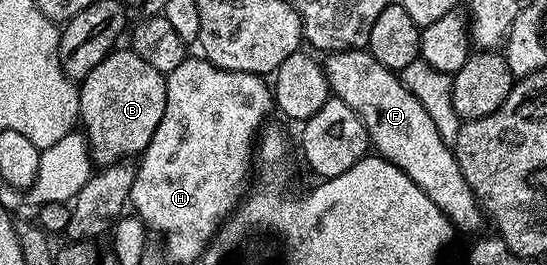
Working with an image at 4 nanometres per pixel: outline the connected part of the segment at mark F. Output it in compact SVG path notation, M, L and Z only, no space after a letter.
M368 49L338 50L330 53L326 58L329 59L324 59L323 67L329 81L330 91L336 97L341 98L343 104L349 105L357 113L359 120L363 120L363 124L367 128L370 147L380 157L399 167L408 178L415 180L415 184L419 184L419 188L423 188L425 195L449 217L449 221L458 231L466 230L467 233L476 235L478 233L476 230L481 226L481 218L483 222L481 203L478 202L471 184L467 184L467 180L459 168L454 147L440 138L434 121L431 120L431 116L428 115L420 100L405 87L402 79L394 71L379 64L379 60L375 60L375 56L371 56Z

